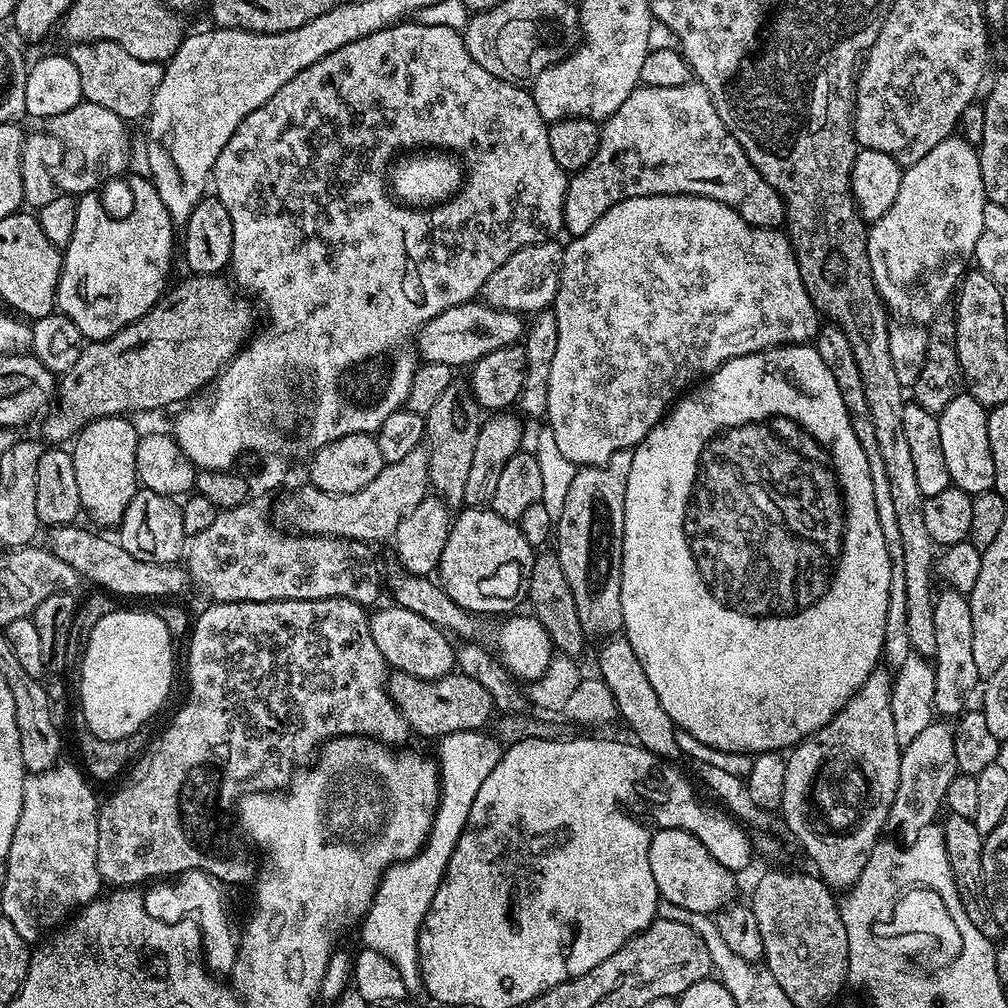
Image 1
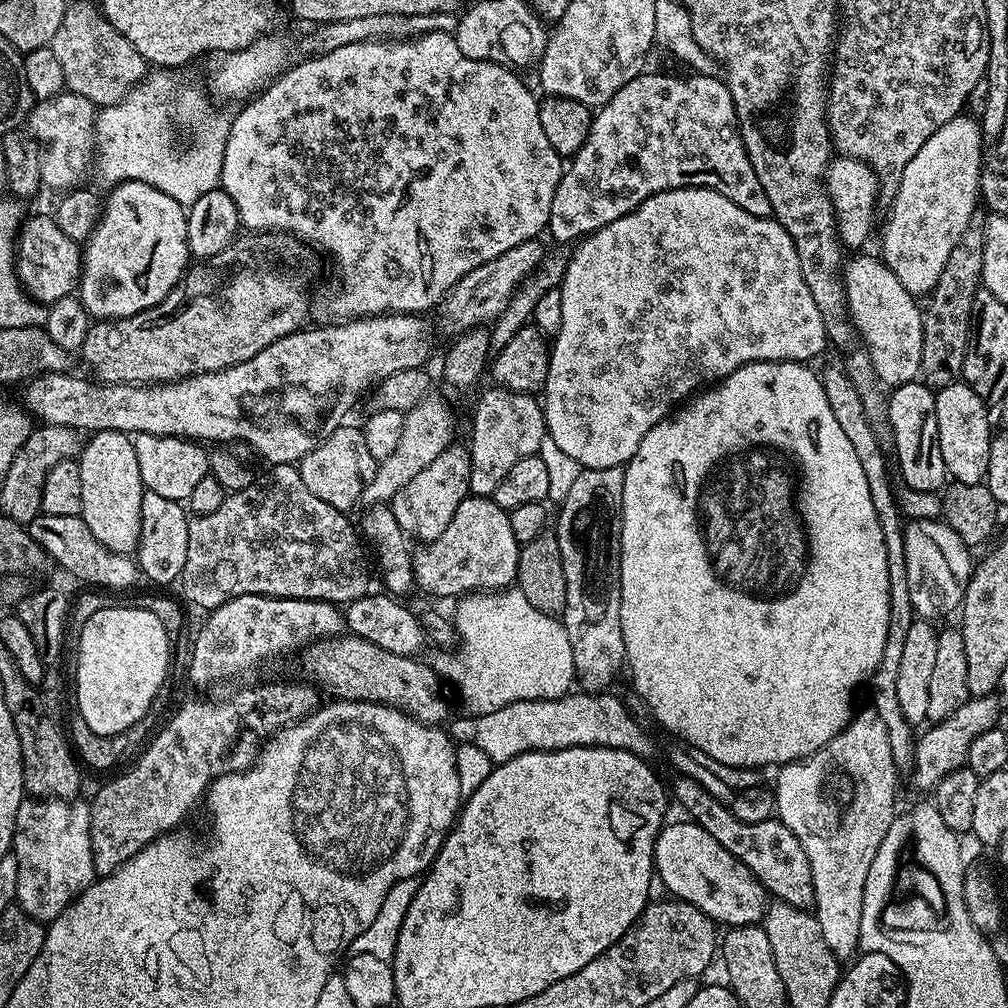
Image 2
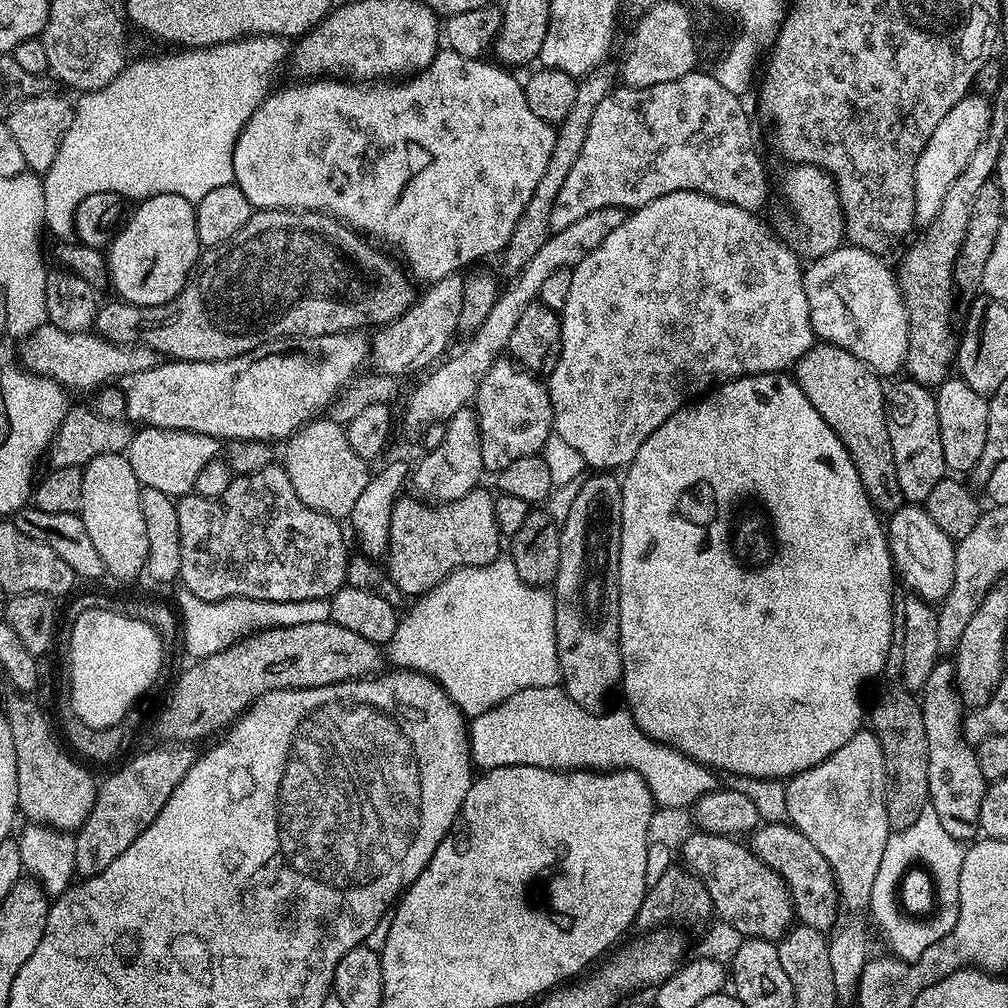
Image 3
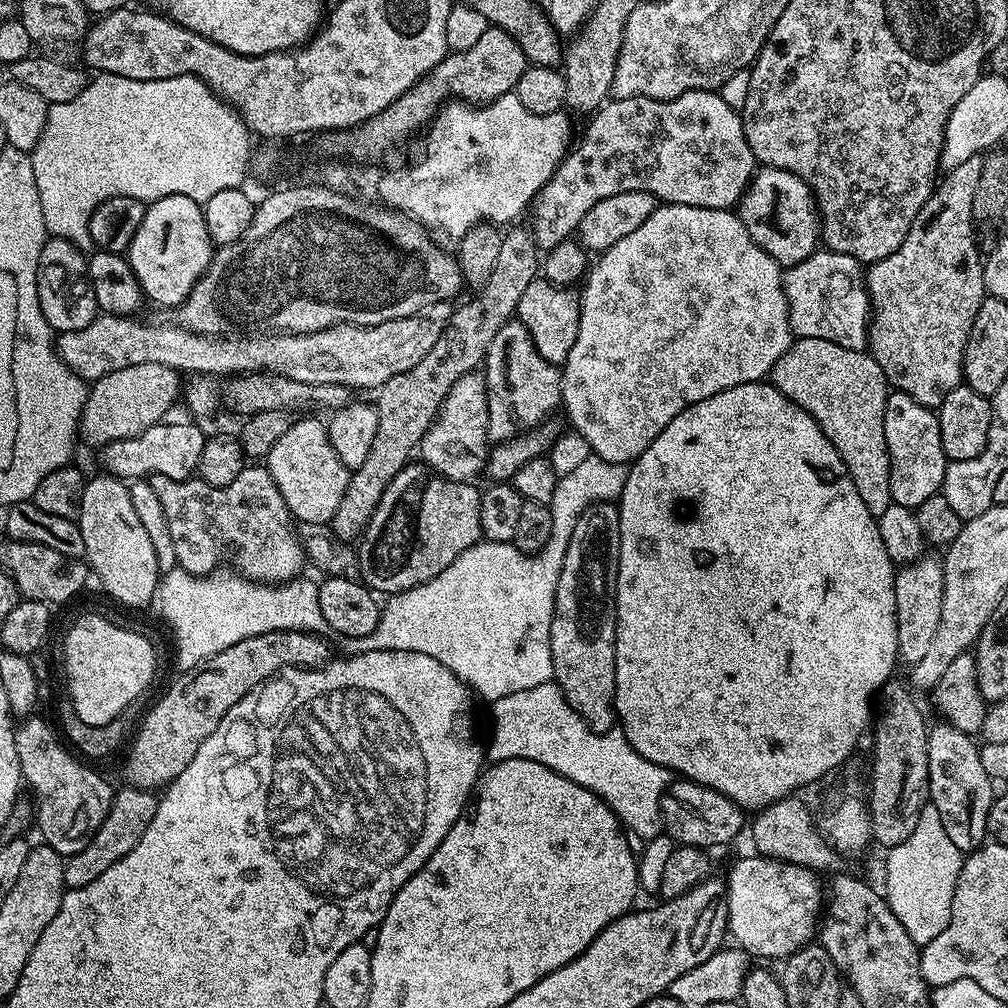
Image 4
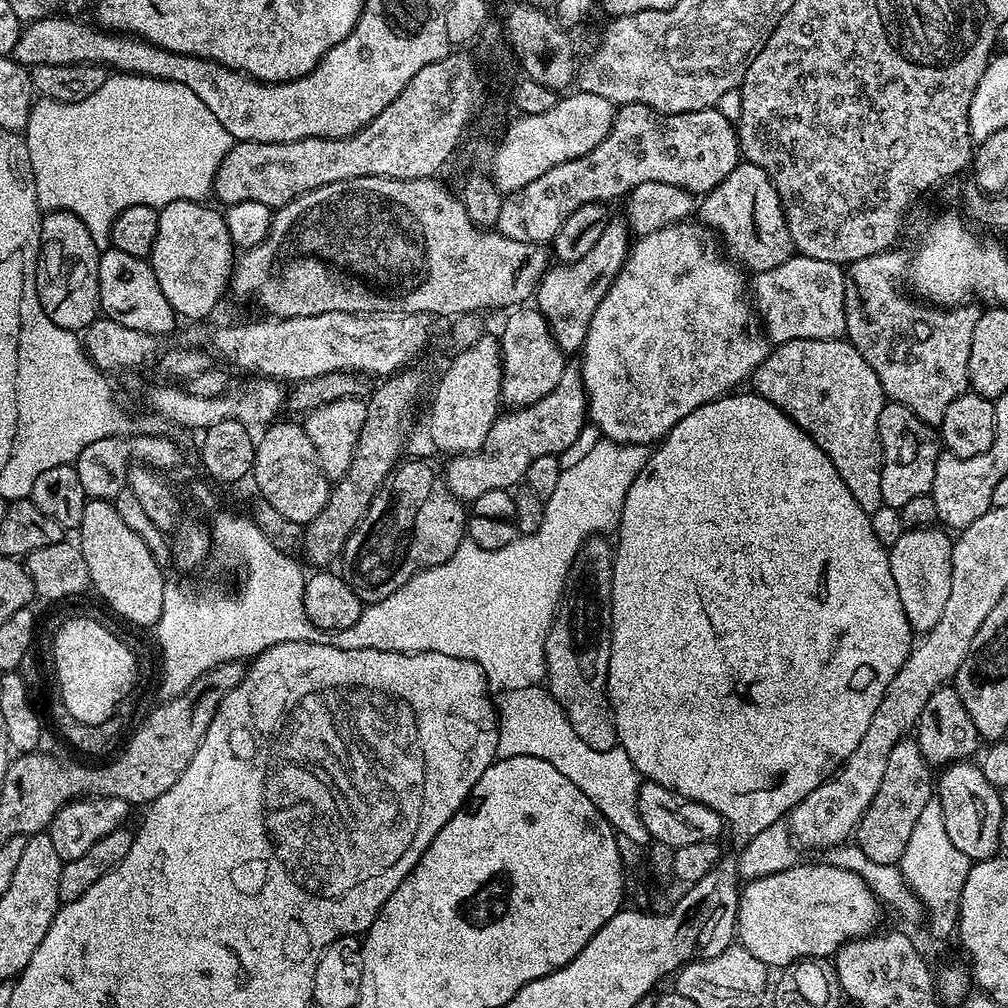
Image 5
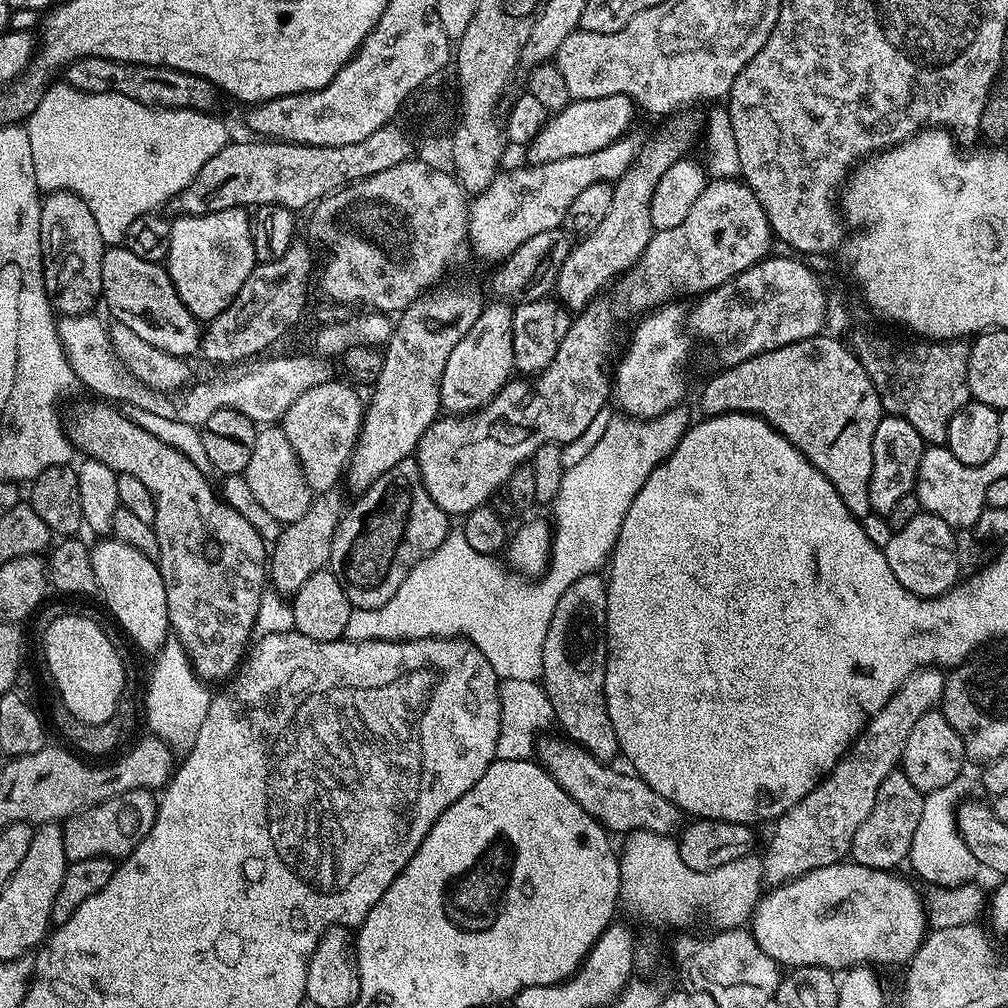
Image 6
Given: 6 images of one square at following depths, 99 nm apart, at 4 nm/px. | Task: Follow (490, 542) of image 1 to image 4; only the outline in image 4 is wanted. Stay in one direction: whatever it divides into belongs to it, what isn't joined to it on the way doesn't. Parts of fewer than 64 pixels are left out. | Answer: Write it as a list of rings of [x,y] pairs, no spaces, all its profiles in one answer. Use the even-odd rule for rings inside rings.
[[[409,462],[401,472],[386,486],[386,494],[378,502],[370,522],[364,528],[364,534],[358,541],[360,558],[359,579],[377,594],[395,594],[405,592],[414,586],[438,578],[462,550],[479,544],[480,535],[480,494],[477,485],[462,480],[448,480],[429,470],[423,463]]]

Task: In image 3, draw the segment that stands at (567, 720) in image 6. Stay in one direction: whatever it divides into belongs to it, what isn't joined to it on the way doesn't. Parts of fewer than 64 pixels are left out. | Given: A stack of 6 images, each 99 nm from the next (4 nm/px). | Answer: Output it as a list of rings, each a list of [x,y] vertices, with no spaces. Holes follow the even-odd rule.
[[[615,475],[590,476],[575,489],[577,492],[572,496],[568,516],[560,529],[562,558],[554,585],[556,649],[564,692],[574,698],[582,710],[600,712],[612,691],[615,688],[617,691],[624,674],[618,606],[622,490],[621,481],[612,477]]]

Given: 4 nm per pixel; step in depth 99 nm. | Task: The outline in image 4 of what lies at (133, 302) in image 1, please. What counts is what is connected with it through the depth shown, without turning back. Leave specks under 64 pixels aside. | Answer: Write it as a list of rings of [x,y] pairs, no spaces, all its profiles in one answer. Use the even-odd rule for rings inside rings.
[[[170,194],[145,207],[142,226],[138,226],[138,234],[134,234],[130,242],[126,259],[145,297],[172,310],[188,297],[200,275],[208,269],[213,251],[201,201],[182,194]]]

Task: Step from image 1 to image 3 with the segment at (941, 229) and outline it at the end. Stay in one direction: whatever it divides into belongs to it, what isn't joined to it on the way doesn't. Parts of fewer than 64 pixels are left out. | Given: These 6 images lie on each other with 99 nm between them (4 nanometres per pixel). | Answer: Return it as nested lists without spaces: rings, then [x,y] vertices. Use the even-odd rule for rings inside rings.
[[[969,94],[938,122],[934,134],[930,134],[930,142],[922,150],[918,158],[918,166],[914,174],[914,202],[916,203],[916,219],[921,225],[927,226],[938,214],[942,206],[942,198],[946,198],[946,190],[962,174],[966,162],[970,162],[970,154],[974,154],[978,142],[988,133],[992,104],[983,95]]]

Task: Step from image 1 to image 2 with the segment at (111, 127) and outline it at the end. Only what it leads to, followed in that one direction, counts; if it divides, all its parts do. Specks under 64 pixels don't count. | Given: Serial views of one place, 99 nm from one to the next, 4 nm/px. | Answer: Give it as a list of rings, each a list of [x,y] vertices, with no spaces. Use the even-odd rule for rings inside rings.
[[[67,90],[59,92],[54,98],[36,100],[26,121],[26,131],[46,149],[46,162],[40,175],[41,185],[47,188],[71,190],[81,183],[88,168],[94,164],[96,147],[97,105],[86,98]]]

